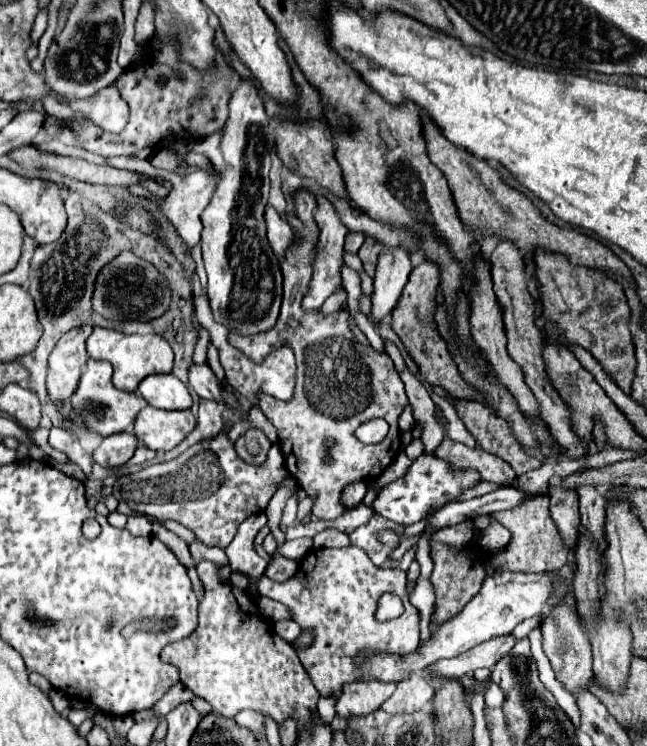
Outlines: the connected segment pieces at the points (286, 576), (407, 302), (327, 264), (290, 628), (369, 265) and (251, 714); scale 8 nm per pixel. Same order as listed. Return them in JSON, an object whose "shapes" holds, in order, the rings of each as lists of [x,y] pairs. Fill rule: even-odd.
{"shapes":[[[[276,556],[270,566],[266,568],[266,576],[274,582],[286,582],[294,576],[296,572],[296,562],[294,560],[288,560],[288,558],[282,558],[282,556]]],[[[424,260],[420,266],[416,266],[410,272],[410,278],[408,278],[408,282],[404,286],[400,302],[394,308],[394,312],[392,312],[392,330],[400,336],[402,344],[406,346],[408,354],[412,356],[412,360],[418,364],[420,374],[424,376],[426,382],[446,388],[448,394],[452,394],[454,398],[478,400],[480,396],[470,386],[466,386],[466,382],[460,378],[458,368],[456,368],[452,356],[448,352],[448,346],[438,334],[436,320],[434,320],[434,314],[436,314],[436,292],[438,292],[438,268],[432,262]]],[[[318,198],[318,210],[314,212],[314,218],[316,218],[316,224],[320,228],[320,238],[318,238],[318,244],[316,244],[316,254],[314,254],[314,260],[312,260],[312,282],[308,286],[308,292],[306,296],[302,298],[302,310],[304,312],[312,312],[312,310],[320,310],[320,306],[324,304],[326,298],[330,298],[336,290],[340,290],[344,284],[342,284],[342,274],[340,274],[340,268],[344,264],[342,260],[342,248],[344,248],[344,236],[346,236],[346,228],[340,224],[340,218],[338,214],[334,212],[332,204],[326,202],[324,198]]],[[[283,620],[275,623],[274,632],[282,636],[286,642],[294,642],[300,636],[302,630],[299,625],[292,620]]],[[[366,238],[366,242],[362,244],[358,256],[364,264],[364,270],[372,276],[374,274],[374,268],[376,268],[376,260],[378,260],[378,254],[382,252],[382,244],[376,244],[372,238]]],[[[242,710],[242,712],[238,712],[236,716],[234,716],[234,720],[238,722],[238,724],[242,724],[242,726],[248,726],[250,722],[254,722],[254,730],[264,730],[264,720],[262,720],[262,716],[258,714],[258,712],[254,712],[254,710]]]]}

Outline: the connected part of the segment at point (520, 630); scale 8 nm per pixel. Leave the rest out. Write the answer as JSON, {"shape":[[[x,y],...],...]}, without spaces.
{"shape":[[[542,614],[542,616],[536,616],[536,618],[530,618],[530,620],[524,620],[522,624],[518,624],[516,628],[514,628],[514,632],[512,632],[512,636],[516,638],[516,640],[521,640],[525,636],[528,636],[530,630],[536,626],[536,624],[542,624],[542,618],[544,618],[546,614]]]}

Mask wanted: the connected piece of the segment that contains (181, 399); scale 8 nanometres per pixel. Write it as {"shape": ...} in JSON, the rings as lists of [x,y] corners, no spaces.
{"shape":[[[150,374],[140,382],[138,392],[154,408],[186,410],[192,406],[188,388],[174,374]]]}

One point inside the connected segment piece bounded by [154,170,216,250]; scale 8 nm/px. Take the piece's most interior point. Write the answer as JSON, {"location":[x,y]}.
{"location":[182,206]}

